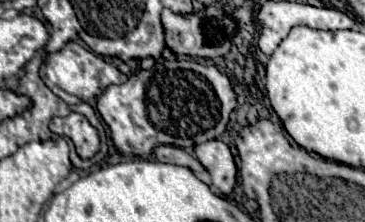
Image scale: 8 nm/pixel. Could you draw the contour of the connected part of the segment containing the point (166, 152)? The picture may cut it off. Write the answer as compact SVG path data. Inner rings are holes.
M160 145L156 151L156 159L162 163L170 163L170 165L182 165L188 167L190 171L194 171L196 177L200 177L204 183L210 183L210 175L208 171L202 167L202 163L198 159L194 159L192 155L188 155L184 149L174 147L174 145Z

